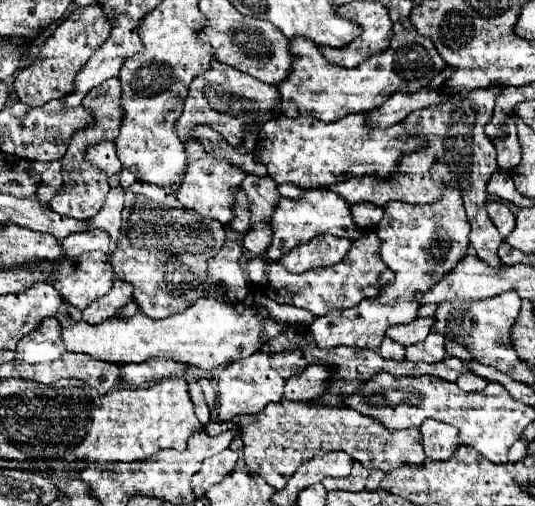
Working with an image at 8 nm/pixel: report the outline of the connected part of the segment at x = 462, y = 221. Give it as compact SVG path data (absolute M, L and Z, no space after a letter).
M444 190L442 200L426 206L390 202L384 208L384 218L380 220L376 234L382 240L380 258L394 272L394 278L380 290L376 298L368 298L360 302L360 306L334 310L326 316L316 318L310 330L318 348L334 348L344 344L352 348L376 350L382 344L386 328L414 322L420 308L420 304L412 300L414 294L418 290L430 290L436 282L440 282L448 272L456 268L456 264L468 254L468 232L470 222L462 206L460 190Z

